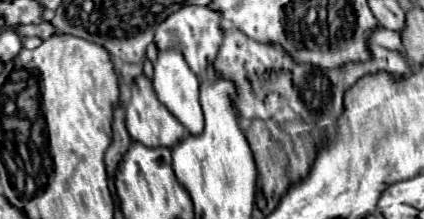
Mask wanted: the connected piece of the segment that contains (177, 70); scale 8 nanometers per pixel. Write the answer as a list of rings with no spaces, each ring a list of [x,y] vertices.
[[[161,51],[153,67],[155,67],[153,89],[157,93],[157,99],[183,123],[183,127],[191,135],[199,135],[199,131],[203,131],[203,113],[199,105],[199,81],[195,73],[187,67],[183,55],[179,51]]]

